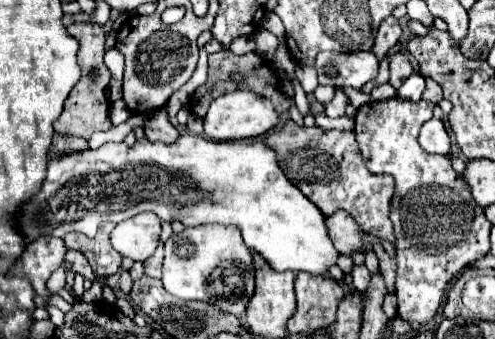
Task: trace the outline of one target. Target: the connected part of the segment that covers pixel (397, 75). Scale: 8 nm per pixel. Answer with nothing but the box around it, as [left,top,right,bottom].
[390,54,414,88]

